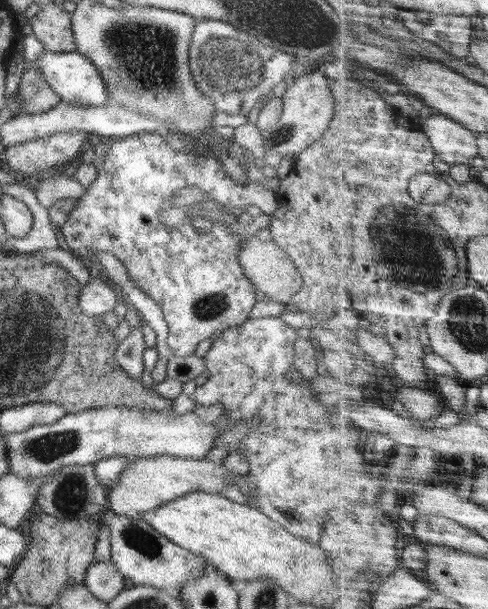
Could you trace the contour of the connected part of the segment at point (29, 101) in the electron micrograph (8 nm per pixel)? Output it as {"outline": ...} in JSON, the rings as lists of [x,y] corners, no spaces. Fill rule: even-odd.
{"outline":[[[29,65],[23,72],[18,87],[18,97],[22,99],[22,105],[24,105],[22,111],[25,114],[47,111],[61,101],[49,84],[44,81],[41,70],[35,65]]]}

